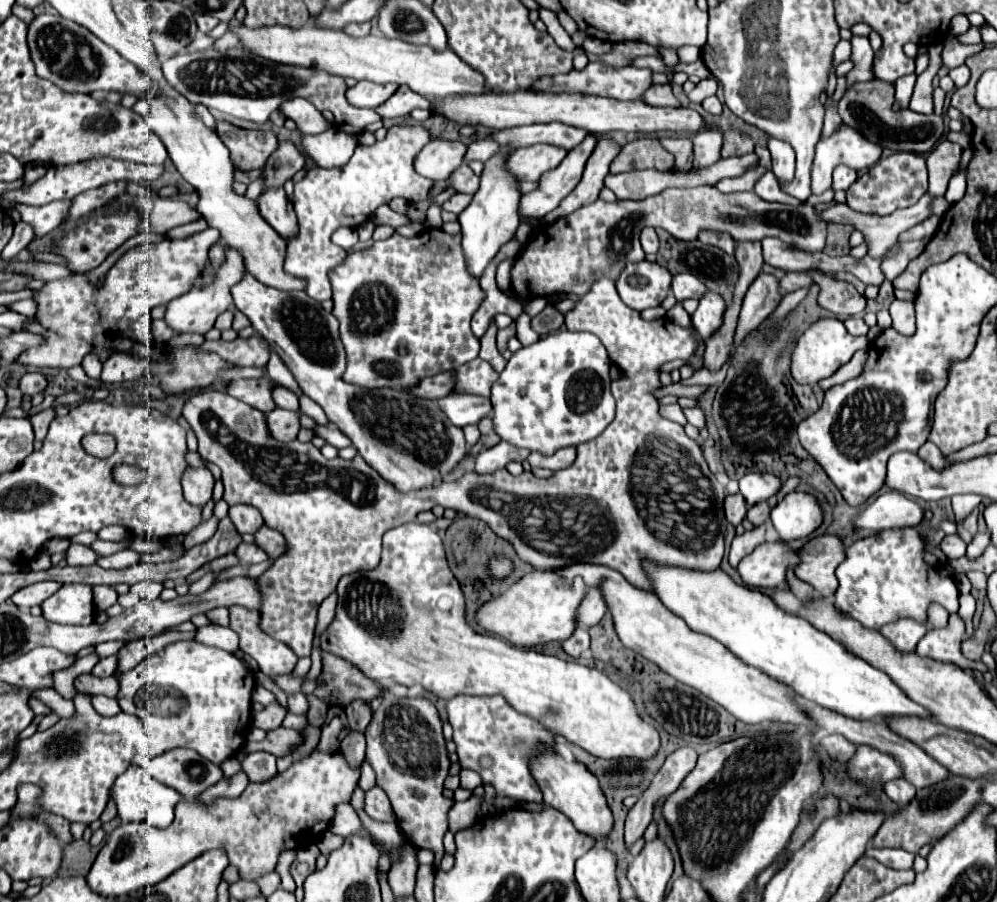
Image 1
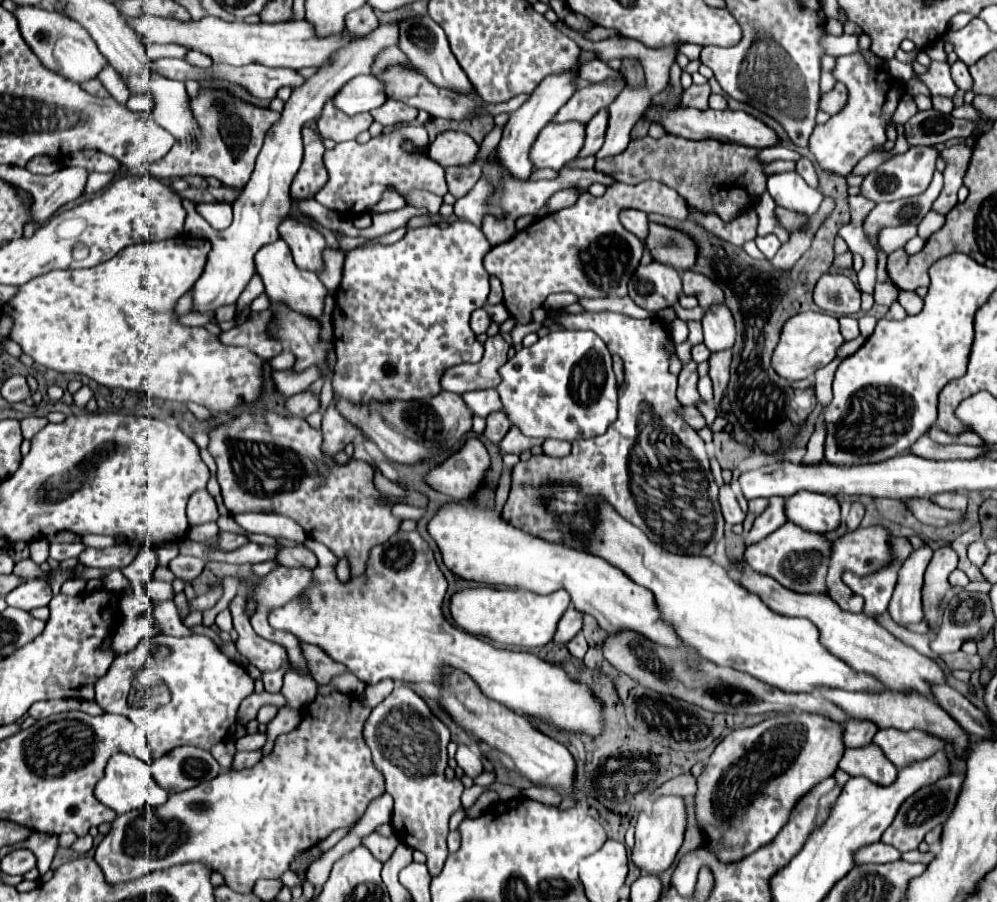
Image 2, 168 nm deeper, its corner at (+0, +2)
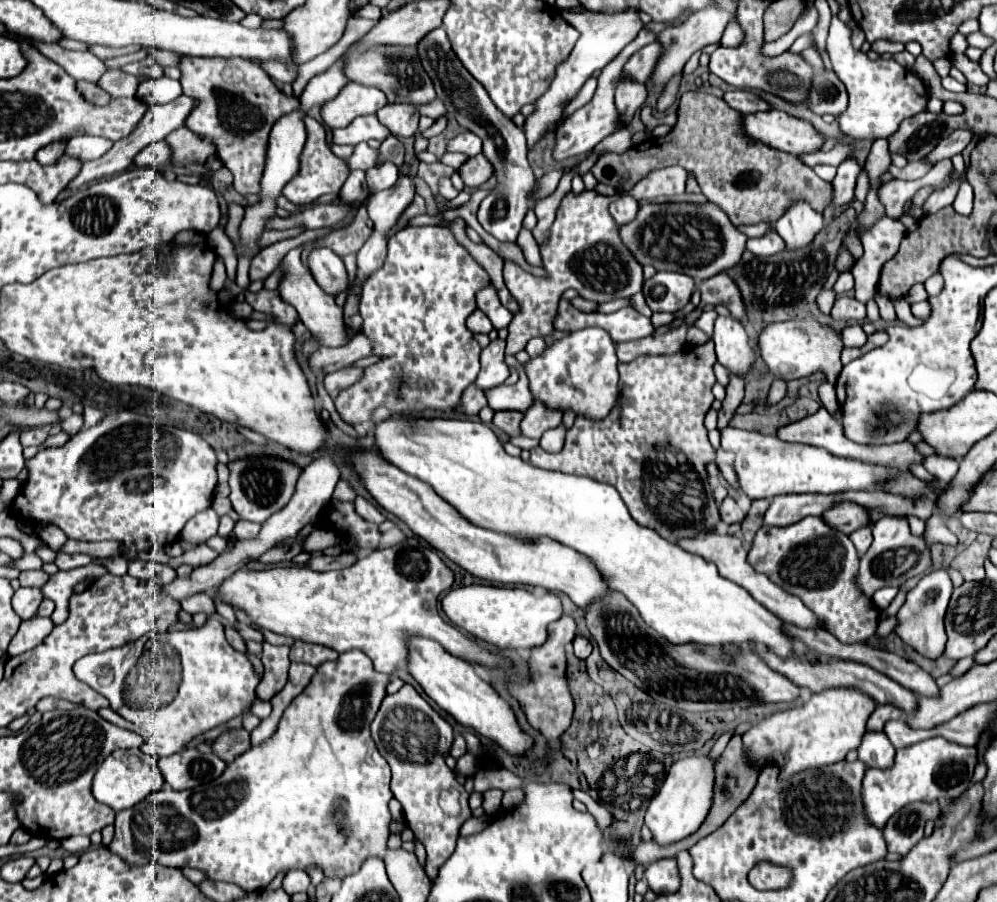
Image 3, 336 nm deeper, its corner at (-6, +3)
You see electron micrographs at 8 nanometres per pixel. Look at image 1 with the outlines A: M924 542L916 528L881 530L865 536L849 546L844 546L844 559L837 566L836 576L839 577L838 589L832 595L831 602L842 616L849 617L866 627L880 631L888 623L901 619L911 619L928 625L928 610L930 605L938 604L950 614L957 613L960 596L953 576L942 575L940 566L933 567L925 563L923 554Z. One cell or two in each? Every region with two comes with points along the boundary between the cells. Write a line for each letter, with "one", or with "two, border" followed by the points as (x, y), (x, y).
A: one

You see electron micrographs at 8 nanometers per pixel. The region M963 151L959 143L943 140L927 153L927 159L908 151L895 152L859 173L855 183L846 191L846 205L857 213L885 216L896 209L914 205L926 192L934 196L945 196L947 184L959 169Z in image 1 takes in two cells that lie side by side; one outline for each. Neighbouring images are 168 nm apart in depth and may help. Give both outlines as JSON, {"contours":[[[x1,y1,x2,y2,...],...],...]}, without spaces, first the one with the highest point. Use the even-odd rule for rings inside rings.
{"contours":[[[943,140,927,153,928,193,934,196,945,196,947,184,959,169,963,151,959,143]],[[908,151,895,152,861,171,855,183,846,192,846,205,857,213,885,216,896,209,910,207,928,192,926,159]]]}

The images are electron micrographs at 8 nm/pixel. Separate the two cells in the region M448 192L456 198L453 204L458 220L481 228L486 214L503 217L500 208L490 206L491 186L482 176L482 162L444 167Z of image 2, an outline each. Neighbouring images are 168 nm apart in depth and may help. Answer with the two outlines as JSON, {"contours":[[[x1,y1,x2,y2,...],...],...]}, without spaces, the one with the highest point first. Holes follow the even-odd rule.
{"contours":[[[482,162,470,163,463,166,444,167,445,180,448,187,448,192,453,194,453,197,460,198,480,181,482,176]],[[481,176,480,181,473,186,473,189,467,195,456,198,453,208,458,220,472,223,474,226,481,228,481,223,486,214,503,217,500,208,489,204,491,192,492,188,488,185,488,180]]]}

